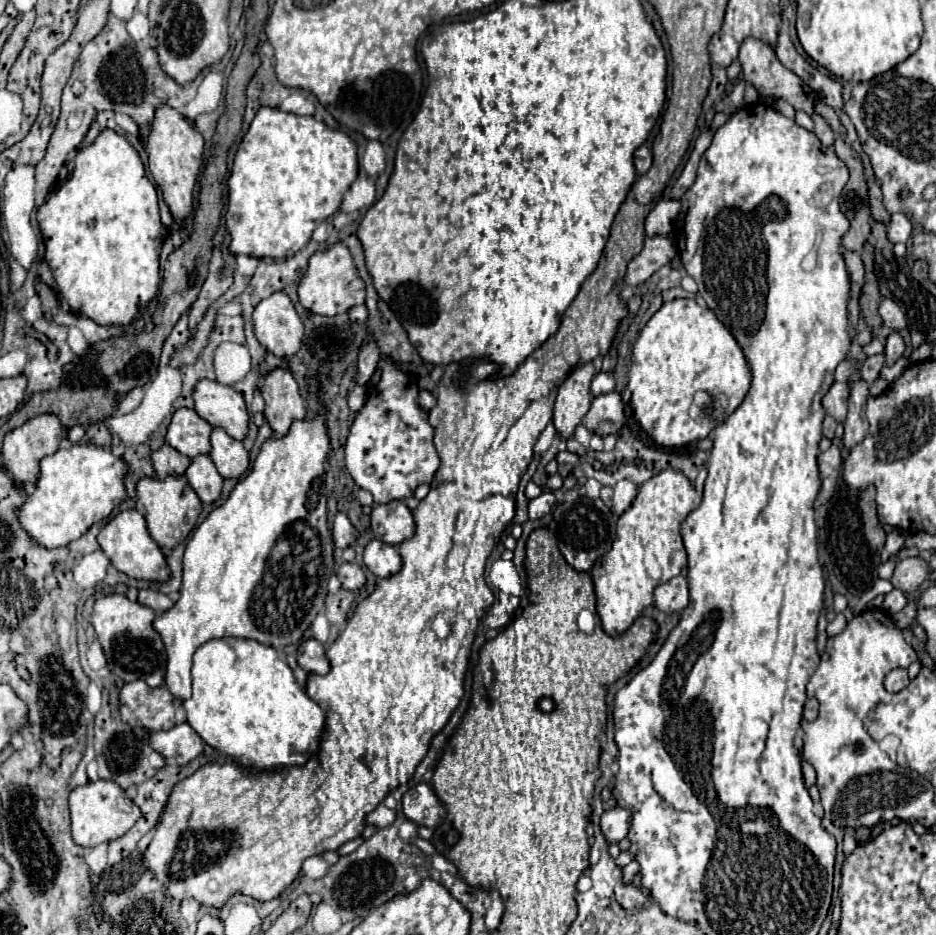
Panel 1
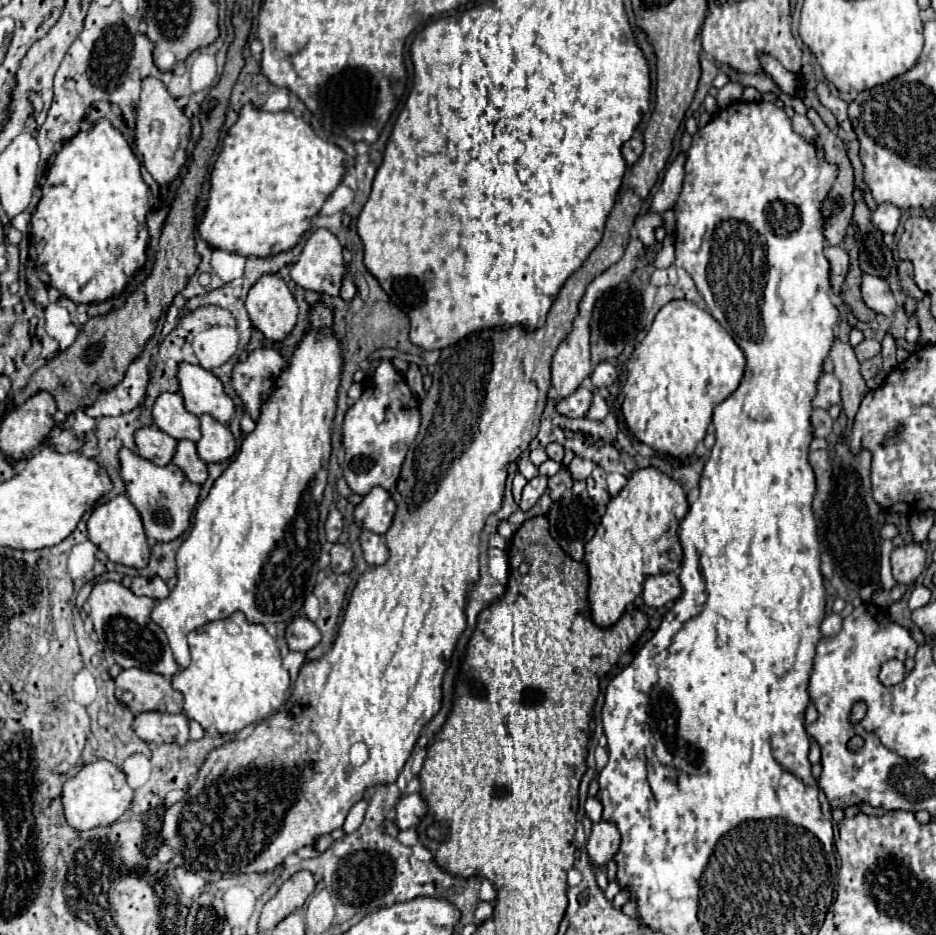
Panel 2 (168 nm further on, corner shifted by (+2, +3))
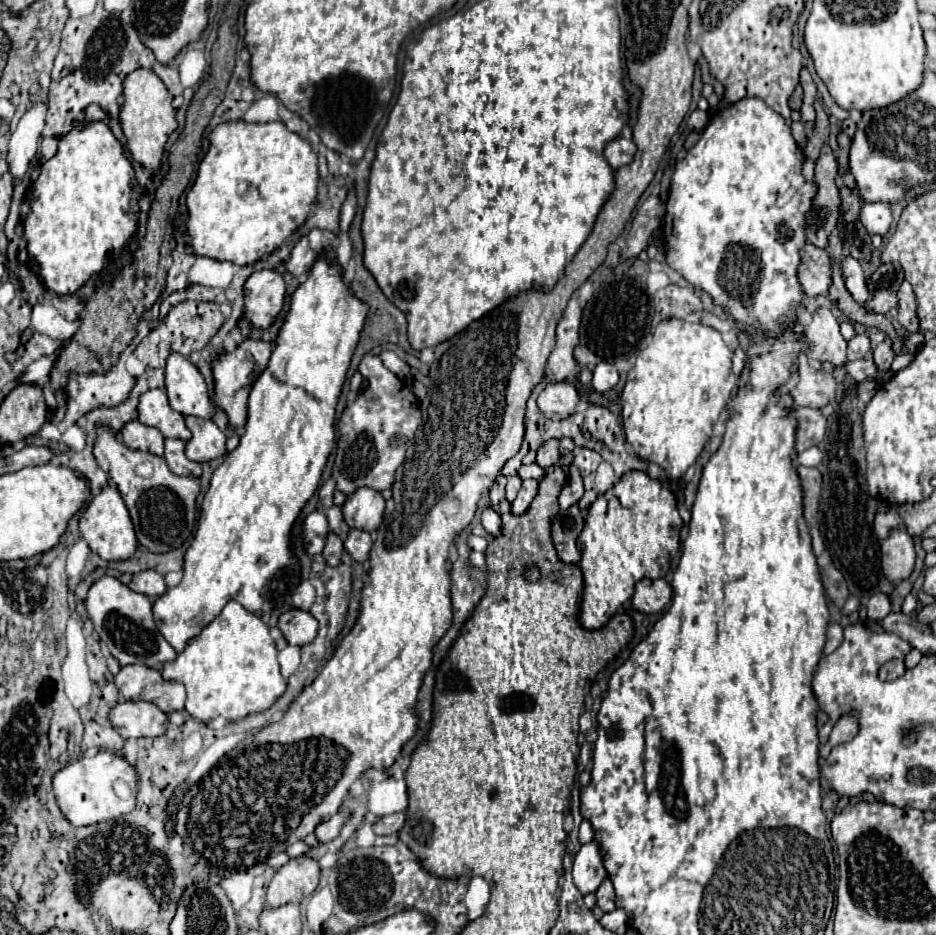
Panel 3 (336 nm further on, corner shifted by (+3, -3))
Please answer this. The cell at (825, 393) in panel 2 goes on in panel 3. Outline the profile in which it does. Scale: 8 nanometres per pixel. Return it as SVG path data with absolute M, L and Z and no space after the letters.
M805 352L799 354L799 382L789 392L795 404L809 408L823 408L825 404L835 400L835 390L837 382L833 374L825 370L813 370L807 364Z

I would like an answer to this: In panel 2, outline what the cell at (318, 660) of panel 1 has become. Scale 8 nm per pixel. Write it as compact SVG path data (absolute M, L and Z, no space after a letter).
M296 618L288 630L286 630L286 642L290 646L292 652L310 652L314 646L320 644L320 632L316 628L314 622L306 620L306 618Z

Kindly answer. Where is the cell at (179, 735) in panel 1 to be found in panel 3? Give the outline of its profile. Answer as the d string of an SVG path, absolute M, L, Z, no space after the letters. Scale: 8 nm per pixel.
M127 700L117 702L117 706L109 710L109 722L123 738L153 738L165 732L167 716L151 702Z

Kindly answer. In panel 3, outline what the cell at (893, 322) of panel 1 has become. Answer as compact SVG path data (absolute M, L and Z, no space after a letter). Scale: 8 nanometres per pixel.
M849 254L843 260L843 276L845 276L845 286L851 292L851 296L859 302L865 304L869 300L869 288L865 284L865 276L863 276L863 268L861 264L851 258Z

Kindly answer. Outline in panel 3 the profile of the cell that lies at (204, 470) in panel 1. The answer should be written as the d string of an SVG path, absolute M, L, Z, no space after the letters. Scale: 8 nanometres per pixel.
M165 438L165 460L173 474L177 476L201 476L201 464L185 458L185 442L175 438Z

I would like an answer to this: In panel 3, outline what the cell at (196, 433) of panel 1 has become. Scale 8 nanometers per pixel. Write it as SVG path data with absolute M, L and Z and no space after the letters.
M163 388L143 392L139 396L137 414L139 414L139 418L137 418L139 422L159 428L165 438L189 440L189 430L185 426L185 418L169 406L169 400L167 400L167 394Z

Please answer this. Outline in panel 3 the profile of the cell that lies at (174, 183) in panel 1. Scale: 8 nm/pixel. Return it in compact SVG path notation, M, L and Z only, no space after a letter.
M137 68L123 80L123 106L121 106L121 128L127 138L127 148L135 162L143 164L149 172L161 166L165 142L169 134L177 128L175 108L171 106L173 96L167 92L163 80L147 68Z

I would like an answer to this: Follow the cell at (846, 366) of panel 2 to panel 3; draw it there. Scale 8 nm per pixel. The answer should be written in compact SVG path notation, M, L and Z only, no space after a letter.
M821 306L813 312L811 322L805 328L809 342L807 354L815 360L829 360L833 366L845 366L847 342L839 332L839 322L829 308Z

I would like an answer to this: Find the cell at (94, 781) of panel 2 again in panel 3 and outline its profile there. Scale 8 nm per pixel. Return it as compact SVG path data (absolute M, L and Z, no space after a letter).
M99 750L95 756L81 756L79 760L67 762L53 776L55 800L73 826L91 826L129 814L135 808L137 790L137 770L121 754L111 750Z

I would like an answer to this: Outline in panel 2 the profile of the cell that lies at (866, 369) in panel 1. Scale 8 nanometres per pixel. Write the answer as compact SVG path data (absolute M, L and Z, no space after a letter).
M866 338L864 342L860 342L860 344L854 348L854 352L856 352L856 358L858 358L860 362L870 360L870 358L874 358L876 354L880 354L880 342L876 342L876 340L872 340L872 338Z

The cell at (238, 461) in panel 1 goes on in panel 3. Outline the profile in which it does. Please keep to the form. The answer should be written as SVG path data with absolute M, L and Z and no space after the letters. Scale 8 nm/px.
M185 416L185 424L191 430L191 440L185 446L185 454L195 462L209 462L223 456L225 450L225 434L217 428L213 420L203 420L197 416Z

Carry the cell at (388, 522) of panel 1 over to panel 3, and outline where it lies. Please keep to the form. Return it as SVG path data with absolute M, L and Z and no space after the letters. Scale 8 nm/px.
M357 488L353 494L347 496L345 504L341 506L341 512L349 528L373 532L381 524L385 500L373 488Z

